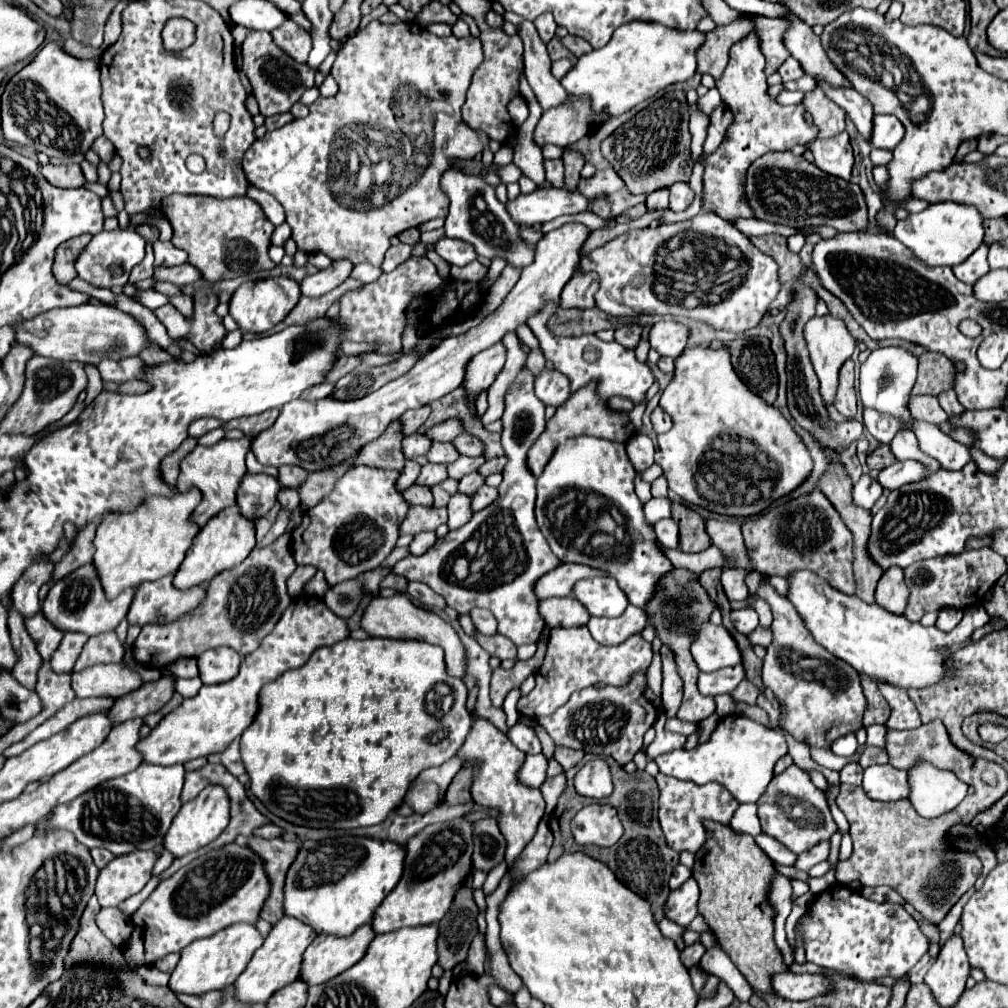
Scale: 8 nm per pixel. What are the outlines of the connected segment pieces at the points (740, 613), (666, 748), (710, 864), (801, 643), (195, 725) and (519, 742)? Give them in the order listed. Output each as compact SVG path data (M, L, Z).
M750 607L746 609L734 609L732 611L732 621L736 625L736 629L744 635L750 635L756 627L758 627L758 613Z
M662 727L656 729L656 739L646 747L646 755L650 759L656 759L658 755L662 753L670 753L670 751L676 751L676 749L682 749L686 743L686 735L680 735L680 733L668 733L664 731Z
M704 821L708 839L698 849L692 877L700 887L698 913L704 917L712 933L718 937L722 949L732 963L742 971L752 989L772 991L770 977L788 971L782 955L774 943L774 911L766 903L768 881L774 873L770 857L754 843L752 835L740 835L730 825Z
M766 581L756 595L766 599L774 613L774 641L766 649L762 679L780 701L778 727L800 743L830 749L830 745L840 737L856 733L864 727L862 715L866 709L866 699L860 687L860 677L856 671L852 671L852 667L848 667L848 663L828 655L828 651L824 651L824 647L820 647L812 635L808 635L804 621L800 615L796 615L796 607L792 607L788 599L780 597Z
M300 595L292 601L292 605L284 611L284 615L280 617L280 621L276 623L276 627L272 629L270 635L264 637L264 641L260 643L260 647L256 651L252 651L250 655L244 657L242 665L240 665L240 673L228 681L228 683L218 683L218 685L202 685L200 693L196 697L184 699L182 705L178 709L174 709L172 713L168 713L152 731L148 737L140 739L136 743L136 751L142 753L144 761L154 763L154 765L184 765L186 761L192 761L196 757L208 757L212 753L222 753L236 737L242 735L242 731L252 723L256 711L258 711L258 693L266 683L276 681L282 673L286 673L288 669L298 669L300 665L304 665L308 661L308 657L312 655L314 649L324 647L324 645L334 645L336 641L342 641L348 637L348 627L344 623L344 619L340 619L338 615L334 615L326 603L322 599L314 599L314 597L306 597Z
M516 723L514 727L510 727L508 739L524 753L540 753L542 751L542 745L540 745L536 733L530 727L526 727L524 723Z

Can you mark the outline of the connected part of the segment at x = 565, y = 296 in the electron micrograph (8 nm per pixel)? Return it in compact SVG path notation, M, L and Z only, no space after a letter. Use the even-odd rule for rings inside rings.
M576 267L572 279L566 283L562 295L560 295L560 307L564 309L588 309L594 305L594 293L598 287L598 275L592 275L592 271L584 271L580 275L580 267Z

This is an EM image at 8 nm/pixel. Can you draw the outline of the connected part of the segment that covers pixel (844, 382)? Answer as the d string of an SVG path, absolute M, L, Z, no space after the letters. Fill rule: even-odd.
M848 359L844 367L840 369L838 377L838 389L836 389L836 399L834 407L846 417L852 419L856 415L856 395L854 395L854 363Z

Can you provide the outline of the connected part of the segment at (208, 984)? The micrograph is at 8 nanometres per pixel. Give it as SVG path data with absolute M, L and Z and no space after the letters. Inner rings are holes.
M242 923L226 927L224 931L218 931L208 939L196 939L196 943L190 943L180 953L180 961L170 977L168 987L176 993L190 993L190 995L202 995L208 991L224 989L232 985L238 979L238 975L246 969L248 961L252 959L254 951L262 945L262 941L264 939L260 937L254 925L242 925Z

